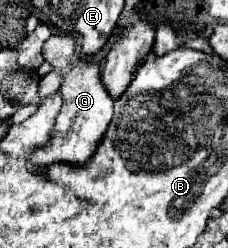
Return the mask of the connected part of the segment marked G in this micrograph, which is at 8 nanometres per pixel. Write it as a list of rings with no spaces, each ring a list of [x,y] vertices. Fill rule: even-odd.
[[[52,35],[42,47],[42,57],[44,57],[44,61],[48,61],[52,65],[54,71],[62,73],[62,83],[58,87],[58,91],[62,95],[62,109],[54,121],[52,137],[46,141],[44,147],[36,149],[30,155],[30,163],[34,167],[38,167],[38,165],[50,167],[54,163],[82,167],[96,153],[98,141],[102,141],[102,137],[112,121],[112,115],[114,115],[112,99],[106,93],[106,87],[102,85],[100,67],[94,63],[86,63],[78,57],[74,37]]]

